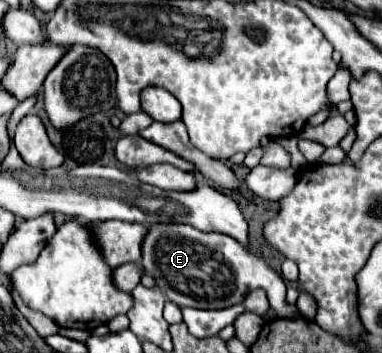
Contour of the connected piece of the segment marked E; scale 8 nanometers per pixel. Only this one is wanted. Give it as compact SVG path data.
M153 223L143 237L141 265L167 299L179 307L223 309L229 307L229 285L261 285L279 317L289 315L281 275L277 275L265 259L249 253L229 235L203 233L183 223Z

